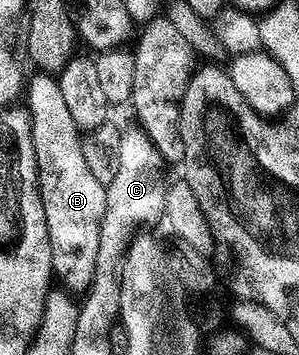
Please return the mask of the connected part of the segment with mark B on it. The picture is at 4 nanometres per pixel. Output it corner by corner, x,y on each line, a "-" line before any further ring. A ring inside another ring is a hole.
36,75
27,80
27,111
33,121
31,138
37,159
37,187
41,190
43,214
47,218
53,275
65,292
84,294
89,291
95,278
99,230
107,206
106,185
91,174
83,158
83,136
67,111
60,83
52,75

